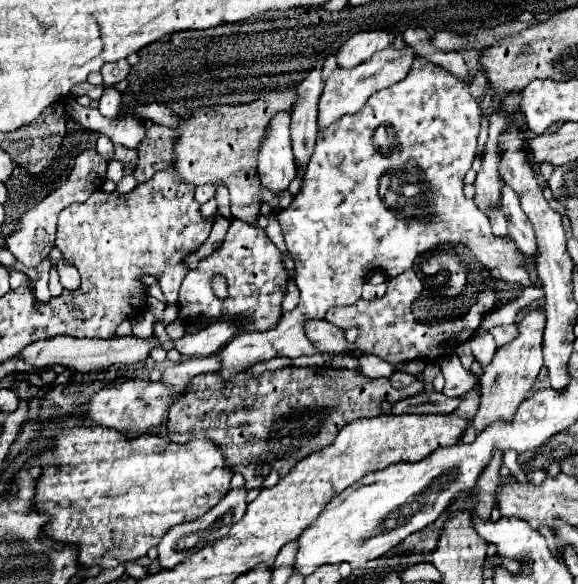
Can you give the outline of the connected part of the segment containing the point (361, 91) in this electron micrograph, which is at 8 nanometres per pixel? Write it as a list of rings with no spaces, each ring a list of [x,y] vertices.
[[[388,47],[386,51],[378,51],[376,55],[372,55],[372,59],[364,61],[362,65],[358,65],[354,69],[334,69],[334,73],[326,79],[326,87],[324,87],[324,93],[318,103],[318,127],[320,129],[328,127],[342,115],[360,111],[370,95],[404,79],[410,71],[414,57],[416,55],[412,55],[410,47],[408,47],[408,51],[392,51],[392,47]]]

